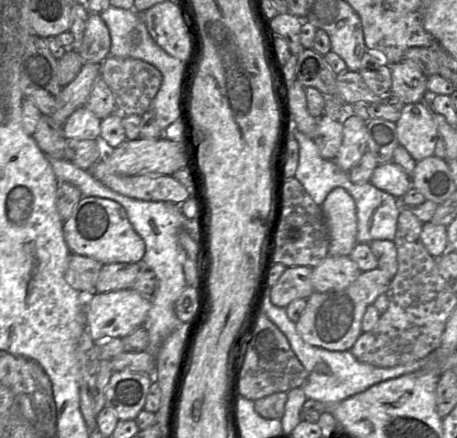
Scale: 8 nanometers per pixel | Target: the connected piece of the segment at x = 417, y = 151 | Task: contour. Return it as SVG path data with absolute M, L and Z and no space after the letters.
M425 102L405 104L396 127L399 144L416 162L434 155L439 132Z

